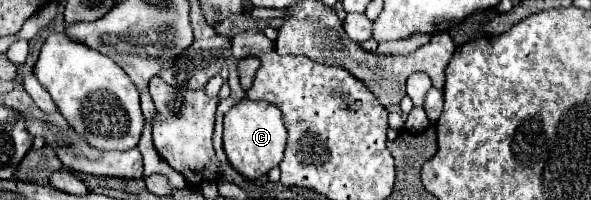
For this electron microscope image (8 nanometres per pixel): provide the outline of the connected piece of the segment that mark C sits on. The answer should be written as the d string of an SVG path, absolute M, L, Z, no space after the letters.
M242 100L240 104L232 106L224 116L224 152L232 168L248 180L268 174L268 170L282 162L286 138L288 134L282 112L274 104Z

